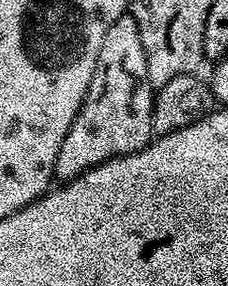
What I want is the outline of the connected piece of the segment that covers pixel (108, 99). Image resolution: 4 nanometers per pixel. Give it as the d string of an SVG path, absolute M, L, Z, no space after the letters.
M121 16L105 31L89 91L77 111L77 119L73 119L73 127L69 127L69 135L65 135L65 143L61 143L61 151L57 151L55 177L60 182L71 181L109 159L145 148L153 137L152 100L153 90L147 78L145 47L141 47L137 19Z

